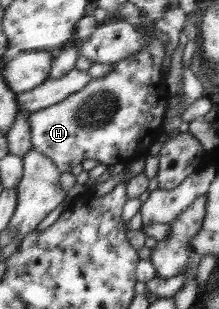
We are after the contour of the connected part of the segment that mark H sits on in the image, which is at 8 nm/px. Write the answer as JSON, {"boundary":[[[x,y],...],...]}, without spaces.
{"boundary":[[[137,26],[137,29],[146,36],[148,42],[137,54],[115,62],[115,67],[107,75],[91,79],[85,88],[70,94],[61,102],[30,113],[28,123],[33,149],[41,151],[45,158],[51,158],[59,170],[71,172],[85,160],[95,160],[107,166],[127,164],[138,156],[146,155],[158,137],[164,134],[165,113],[171,98],[165,83],[166,75],[161,69],[165,47],[153,31],[141,26]]]}

